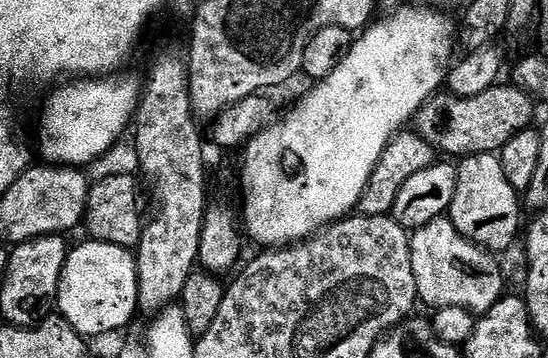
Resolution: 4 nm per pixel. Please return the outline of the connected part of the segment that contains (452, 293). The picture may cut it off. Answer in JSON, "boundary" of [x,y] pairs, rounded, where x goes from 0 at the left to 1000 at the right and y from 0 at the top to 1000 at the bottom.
{"boundary":[[[816,606],[797,609],[755,642],[748,659],[746,698],[763,838],[788,866],[834,855],[867,880],[881,880],[920,821],[918,768],[905,732],[909,726],[838,656],[836,640]]]}

